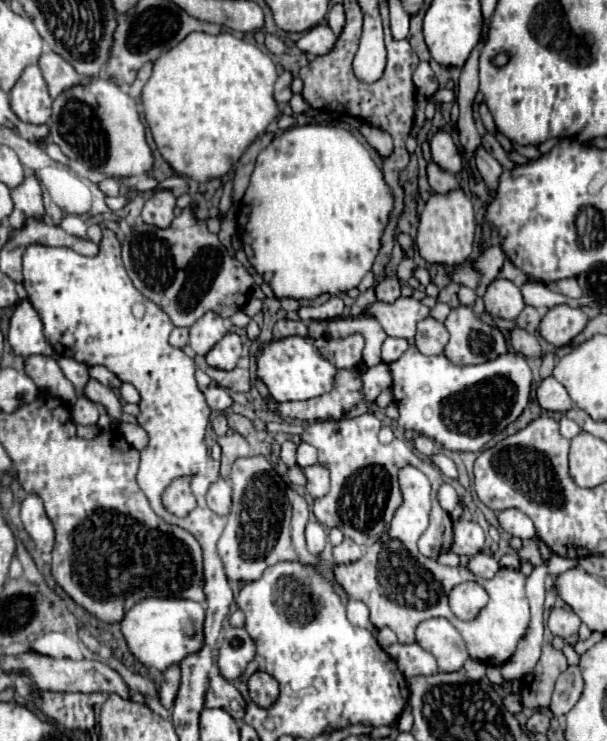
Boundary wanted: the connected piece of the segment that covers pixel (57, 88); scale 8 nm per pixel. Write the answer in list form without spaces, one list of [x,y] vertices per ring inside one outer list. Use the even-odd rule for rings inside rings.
[[[46,52],[40,56],[40,70],[48,84],[48,92],[52,98],[60,96],[60,92],[72,88],[72,84],[84,84],[86,80],[58,54]]]

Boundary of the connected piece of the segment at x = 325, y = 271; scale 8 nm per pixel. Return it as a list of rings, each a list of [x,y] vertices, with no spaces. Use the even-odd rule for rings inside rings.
[[[306,124],[306,126],[294,126],[284,130],[280,136],[276,136],[268,148],[264,148],[260,152],[260,156],[256,158],[256,168],[252,172],[248,190],[240,202],[240,210],[238,210],[238,224],[240,224],[240,236],[242,236],[242,244],[244,244],[244,252],[248,256],[248,262],[252,264],[252,268],[262,276],[262,280],[274,290],[276,298],[294,298],[294,300],[314,300],[320,294],[342,294],[348,292],[352,288],[358,288],[360,280],[370,272],[378,252],[380,252],[380,238],[390,222],[390,214],[394,208],[394,194],[392,188],[388,188],[388,182],[384,180],[384,172],[376,166],[376,162],[372,160],[370,152],[358,142],[358,138],[338,126],[332,124]]]

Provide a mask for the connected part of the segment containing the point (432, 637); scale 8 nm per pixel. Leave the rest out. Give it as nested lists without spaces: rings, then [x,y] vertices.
[[[432,618],[416,628],[416,642],[436,656],[440,672],[456,672],[468,660],[460,632],[446,618]]]

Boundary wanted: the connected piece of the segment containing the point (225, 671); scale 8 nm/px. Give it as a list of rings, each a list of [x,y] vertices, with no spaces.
[[[230,626],[220,636],[220,674],[226,680],[236,680],[244,674],[246,666],[256,658],[256,642],[248,636],[244,628]]]

